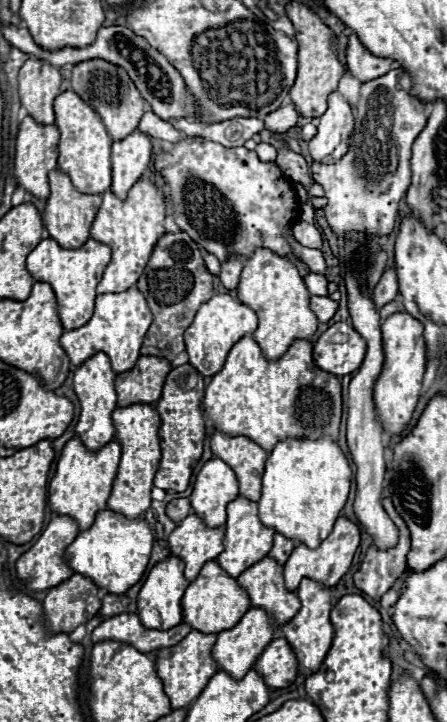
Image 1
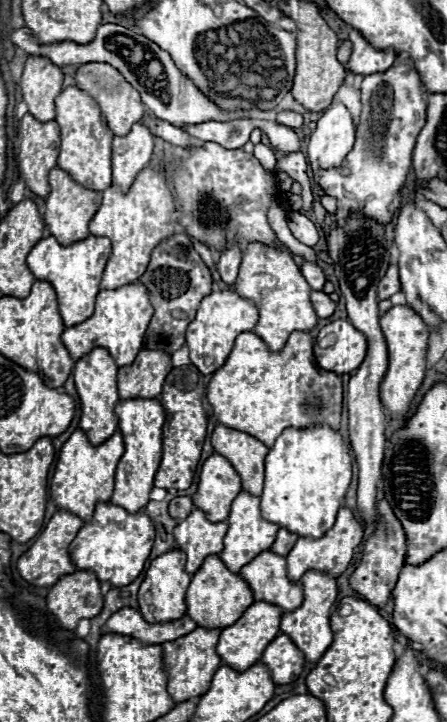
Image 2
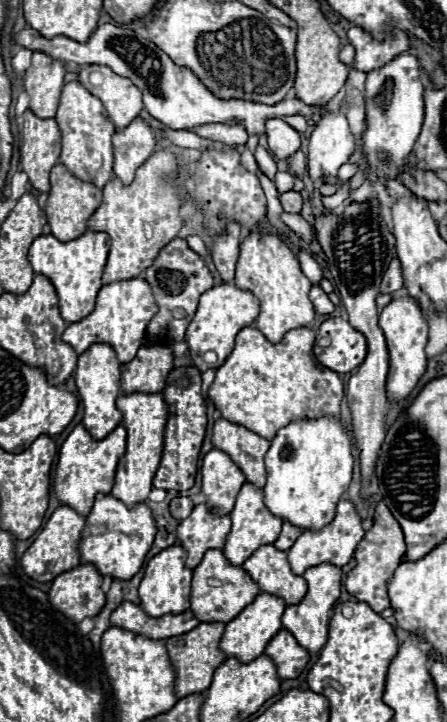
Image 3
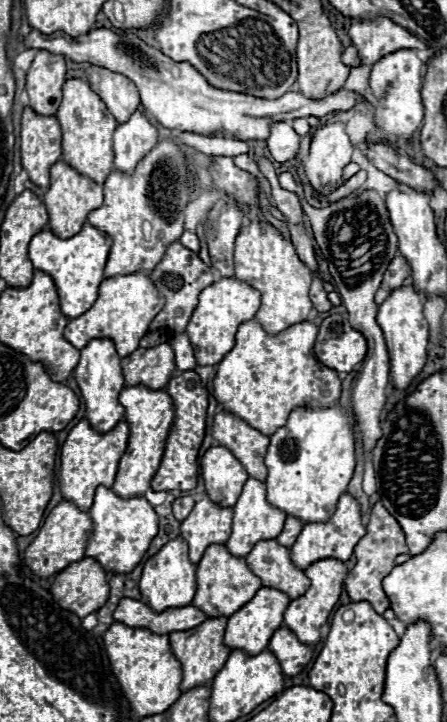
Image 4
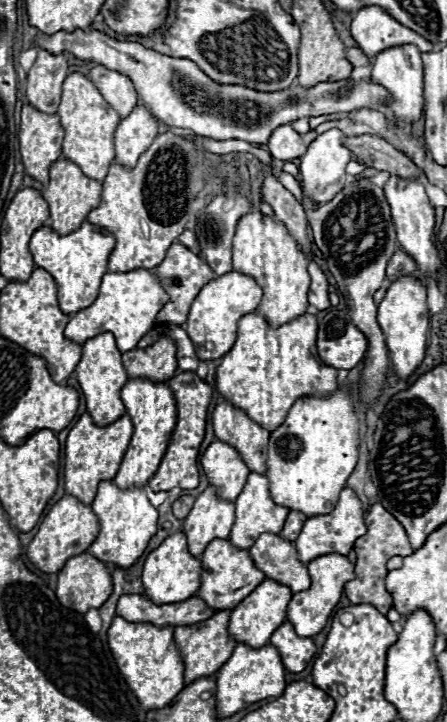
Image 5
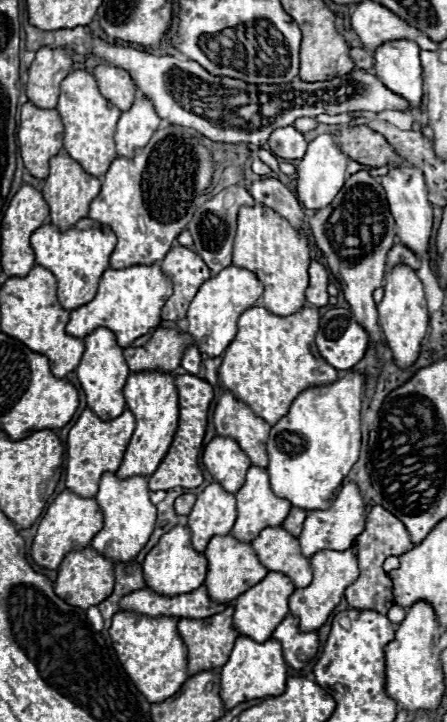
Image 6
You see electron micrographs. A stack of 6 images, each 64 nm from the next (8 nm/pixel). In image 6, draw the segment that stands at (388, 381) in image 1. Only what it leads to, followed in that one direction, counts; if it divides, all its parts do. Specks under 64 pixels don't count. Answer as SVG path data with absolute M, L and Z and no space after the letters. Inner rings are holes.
M396 264L388 274L386 274L386 284L384 284L384 298L378 304L378 314L380 314L380 324L386 336L386 342L390 350L394 352L396 364L400 368L412 366L412 362L418 358L420 352L420 342L426 336L428 330L428 308L426 308L426 298L424 298L424 288L420 278L416 276L416 270L408 268L406 264Z

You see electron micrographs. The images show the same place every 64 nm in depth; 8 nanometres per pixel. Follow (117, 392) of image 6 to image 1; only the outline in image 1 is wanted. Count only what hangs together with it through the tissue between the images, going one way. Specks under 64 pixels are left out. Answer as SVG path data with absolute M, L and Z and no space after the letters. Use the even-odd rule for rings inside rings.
M96 352L74 370L74 390L80 400L80 420L76 424L76 434L82 438L84 446L94 452L114 438L114 422L112 422L112 412L116 408L114 378L116 374L110 366L110 358L104 352Z

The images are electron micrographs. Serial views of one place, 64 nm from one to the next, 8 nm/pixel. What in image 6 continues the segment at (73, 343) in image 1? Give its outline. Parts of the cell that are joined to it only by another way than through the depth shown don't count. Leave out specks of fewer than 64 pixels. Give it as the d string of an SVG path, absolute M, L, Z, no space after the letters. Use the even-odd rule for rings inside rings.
M134 264L128 268L108 268L100 278L100 288L92 302L70 312L70 322L66 332L76 338L86 338L94 328L110 328L118 344L126 348L132 340L148 334L160 324L160 310L164 302L172 296L172 282L160 270L158 264Z

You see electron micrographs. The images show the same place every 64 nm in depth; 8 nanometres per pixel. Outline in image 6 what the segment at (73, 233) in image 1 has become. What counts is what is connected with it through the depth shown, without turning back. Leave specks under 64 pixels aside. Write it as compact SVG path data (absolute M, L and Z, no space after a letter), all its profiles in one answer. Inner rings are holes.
M60 152L50 158L50 174L42 188L42 194L50 206L50 220L58 228L72 228L78 220L88 216L88 206L100 192L100 180L88 174L76 160L72 160L66 152Z

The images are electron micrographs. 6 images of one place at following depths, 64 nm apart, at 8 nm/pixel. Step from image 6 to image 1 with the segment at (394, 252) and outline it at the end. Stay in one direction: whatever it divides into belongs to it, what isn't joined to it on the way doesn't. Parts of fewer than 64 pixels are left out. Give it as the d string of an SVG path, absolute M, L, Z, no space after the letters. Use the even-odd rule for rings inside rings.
M392 268L392 270L386 270L380 282L376 284L376 290L374 290L376 308L382 308L384 304L392 302L396 294L398 294L398 282L396 282L396 270Z

